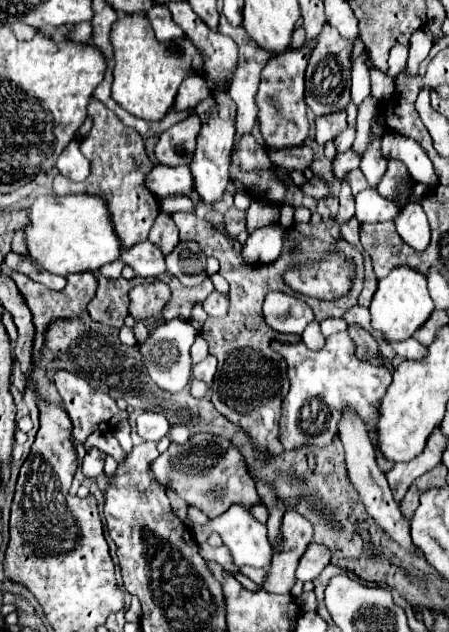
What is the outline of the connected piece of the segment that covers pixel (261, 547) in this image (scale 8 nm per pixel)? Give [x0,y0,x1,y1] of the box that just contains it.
[208,505,272,569]

